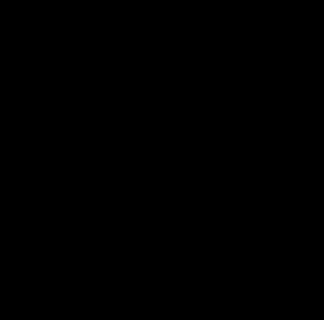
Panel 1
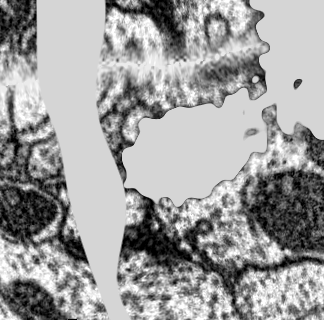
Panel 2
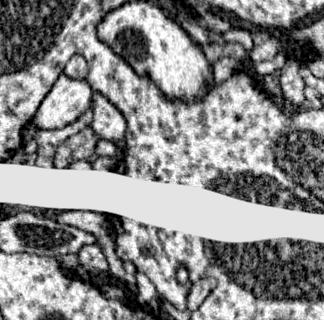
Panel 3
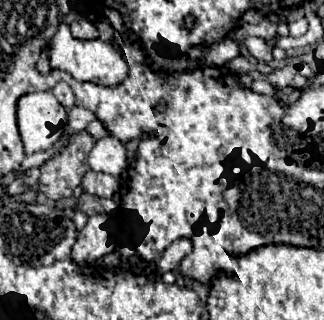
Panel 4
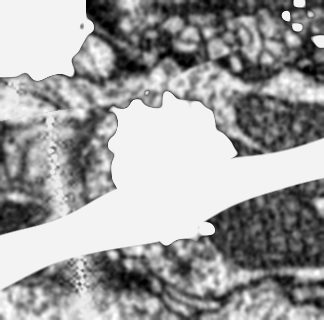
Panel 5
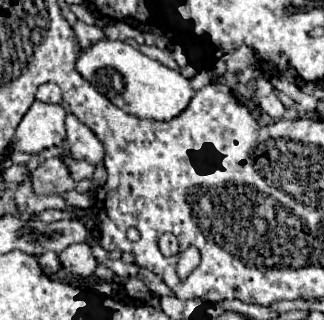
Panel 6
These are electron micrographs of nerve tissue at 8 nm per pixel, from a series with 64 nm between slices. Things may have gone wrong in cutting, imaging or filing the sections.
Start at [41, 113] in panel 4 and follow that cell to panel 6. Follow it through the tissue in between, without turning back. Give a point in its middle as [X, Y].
[42, 128]

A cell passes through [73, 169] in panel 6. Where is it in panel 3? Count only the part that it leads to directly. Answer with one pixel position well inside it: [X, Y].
[105, 148]

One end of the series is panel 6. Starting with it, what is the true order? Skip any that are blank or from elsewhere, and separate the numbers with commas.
6, 3, 5, 2, 4

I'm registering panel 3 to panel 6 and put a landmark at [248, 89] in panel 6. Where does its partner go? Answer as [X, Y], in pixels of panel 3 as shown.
[274, 80]

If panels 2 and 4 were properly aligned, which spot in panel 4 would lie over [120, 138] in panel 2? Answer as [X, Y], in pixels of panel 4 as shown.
[89, 167]

